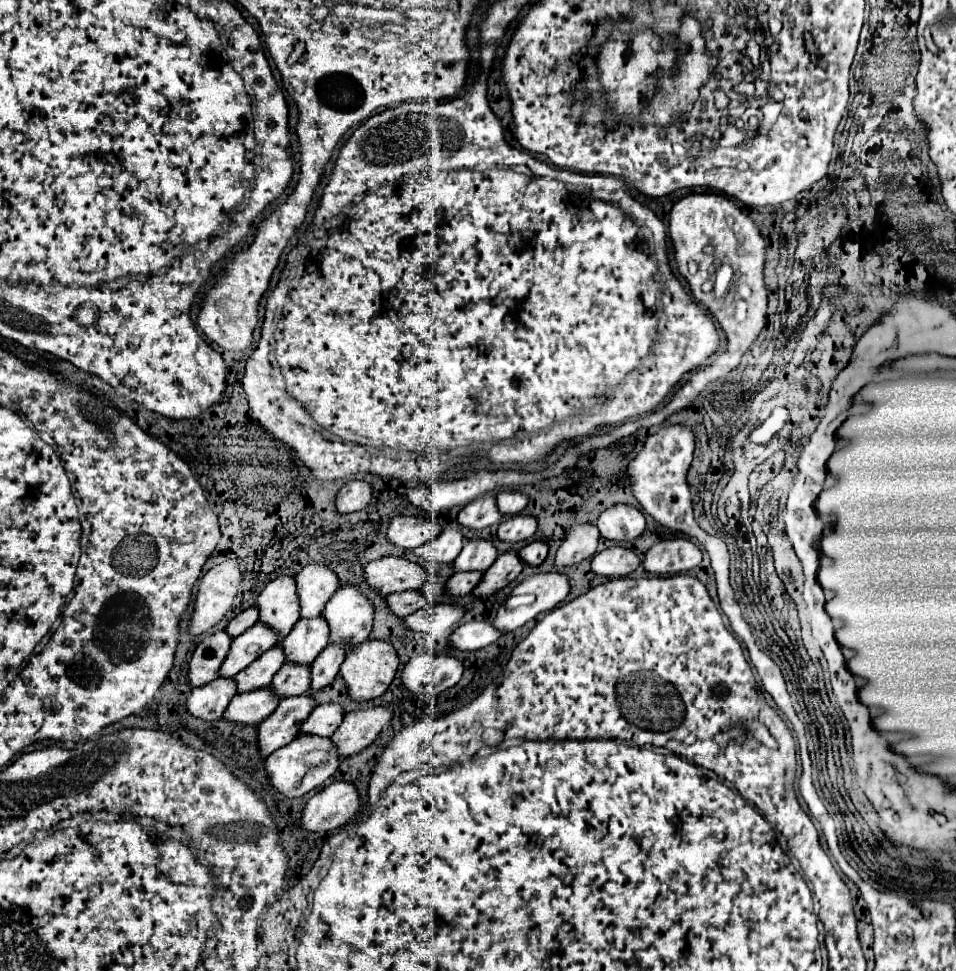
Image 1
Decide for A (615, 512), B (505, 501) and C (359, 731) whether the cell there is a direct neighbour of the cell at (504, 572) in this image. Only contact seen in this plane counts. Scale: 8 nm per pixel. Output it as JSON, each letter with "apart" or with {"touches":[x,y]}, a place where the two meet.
{"A":"apart","B":"apart","C":"apart"}

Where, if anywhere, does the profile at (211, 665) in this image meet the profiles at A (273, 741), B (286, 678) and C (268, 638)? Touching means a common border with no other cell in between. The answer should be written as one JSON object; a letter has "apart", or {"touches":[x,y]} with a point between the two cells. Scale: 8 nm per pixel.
{"A":"apart","B":"apart","C":{"touches":[224,658]}}

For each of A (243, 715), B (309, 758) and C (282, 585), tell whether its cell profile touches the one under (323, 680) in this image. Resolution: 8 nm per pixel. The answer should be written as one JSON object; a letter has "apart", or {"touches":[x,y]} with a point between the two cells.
{"A":"apart","B":"apart","C":"apart"}

